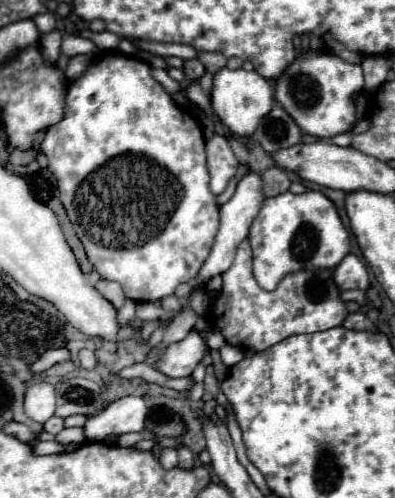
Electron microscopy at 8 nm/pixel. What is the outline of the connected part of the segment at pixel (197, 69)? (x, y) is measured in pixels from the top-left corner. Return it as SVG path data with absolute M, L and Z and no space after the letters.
M187 59L183 63L183 73L187 79L199 79L203 75L203 71L205 71L205 67L199 59Z

